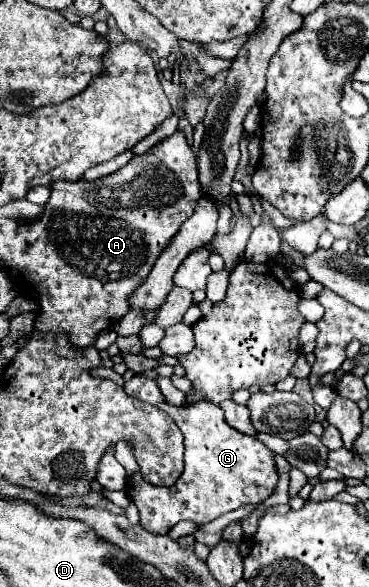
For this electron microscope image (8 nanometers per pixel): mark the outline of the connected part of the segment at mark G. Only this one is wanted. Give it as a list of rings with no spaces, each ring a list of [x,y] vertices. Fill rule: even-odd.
[[[134,375],[130,381],[126,381],[124,391],[166,411],[184,435],[184,473],[180,475],[176,485],[156,487],[146,483],[140,473],[134,473],[130,477],[130,499],[138,507],[140,527],[144,527],[148,533],[168,535],[168,531],[184,519],[204,525],[242,505],[260,503],[274,493],[278,485],[274,451],[262,445],[256,437],[248,437],[232,429],[224,421],[224,411],[218,405],[200,401],[190,407],[174,407],[164,399],[158,383],[144,375]]]

